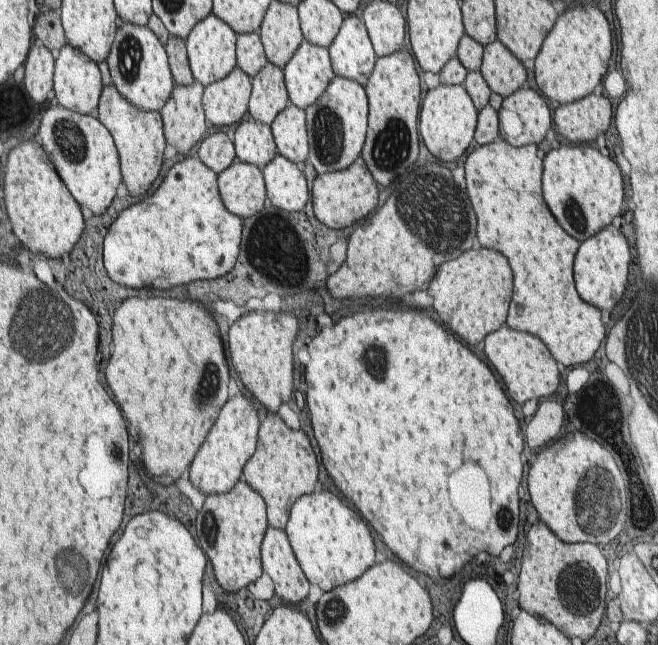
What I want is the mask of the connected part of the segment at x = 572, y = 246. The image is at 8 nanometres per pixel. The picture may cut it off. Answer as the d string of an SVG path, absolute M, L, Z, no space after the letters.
M498 138L492 144L474 148L465 162L465 189L477 215L476 243L494 250L502 250L502 254L510 258L510 266L514 270L514 294L510 304L510 318L506 322L512 330L526 330L536 338L541 338L549 347L550 354L553 354L563 367L568 368L589 362L600 342L604 340L606 330L600 310L586 304L585 299L578 294L577 285L574 284L573 266L581 243L570 234L566 234L552 216L542 198L540 178L542 160L538 158L538 148L534 144L518 148Z

